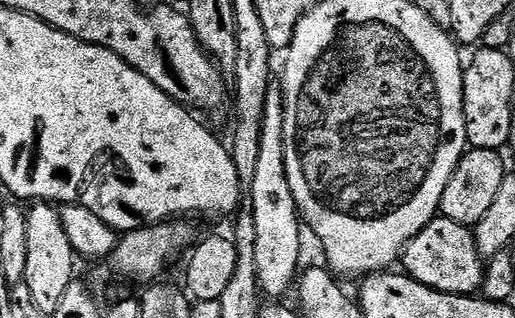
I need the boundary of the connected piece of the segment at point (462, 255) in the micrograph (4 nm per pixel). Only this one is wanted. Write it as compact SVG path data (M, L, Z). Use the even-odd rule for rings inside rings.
M443 216L433 218L418 236L411 238L402 255L402 266L409 278L447 294L475 295L483 287L485 265L476 247L475 233Z

